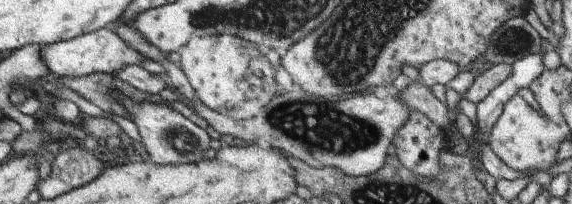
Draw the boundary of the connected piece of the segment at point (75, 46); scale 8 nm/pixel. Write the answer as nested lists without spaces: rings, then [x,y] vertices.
[[[108,27],[100,28],[81,36],[62,40],[41,47],[41,58],[52,73],[52,78],[60,76],[88,76],[90,74],[112,74],[124,66],[139,66],[146,60],[133,47],[126,45],[116,32]]]

